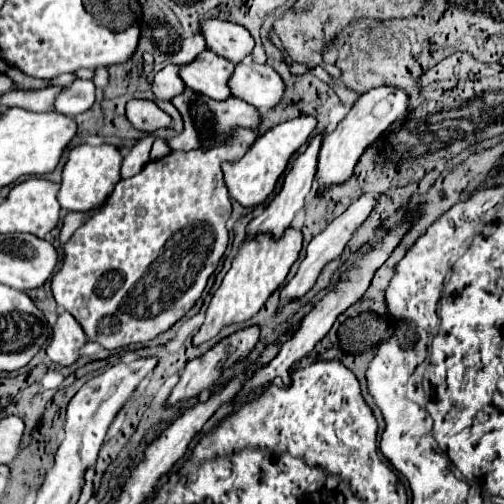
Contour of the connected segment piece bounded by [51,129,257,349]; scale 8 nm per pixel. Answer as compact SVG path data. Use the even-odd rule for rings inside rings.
M241 129L223 147L213 147L209 151L199 151L199 149L195 149L195 151L173 151L171 155L167 155L163 159L149 161L143 167L143 171L137 173L135 177L121 179L117 183L115 191L111 193L111 197L107 199L107 203L101 207L101 211L97 211L83 227L79 227L75 231L75 235L63 245L65 261L63 261L63 267L55 273L53 283L51 283L51 289L53 289L53 295L55 295L57 305L65 307L81 323L81 327L85 329L89 341L97 341L105 349L117 349L117 347L147 343L147 341L155 339L159 333L167 331L175 321L179 321L195 305L195 301L201 297L201 293L203 293L203 289L207 285L207 279L217 269L217 263L223 257L223 253L227 249L227 243L229 243L229 231L227 231L225 223L227 223L227 219L231 215L231 199L229 199L227 185L223 183L221 163L225 163L225 161L233 163L235 159L241 159L245 155L245 151L247 151L245 145L251 145L255 139L257 139L257 131L251 131L251 129L245 131L245 129Z

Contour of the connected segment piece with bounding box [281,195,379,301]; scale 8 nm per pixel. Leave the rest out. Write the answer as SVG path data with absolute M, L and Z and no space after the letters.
M361 195L357 201L351 203L351 207L349 207L343 215L339 215L323 233L319 233L317 237L313 237L311 243L309 243L309 247L307 247L307 255L305 255L305 259L301 261L301 267L299 267L297 275L281 289L281 297L287 297L289 301L293 301L293 299L301 299L303 295L307 295L307 293L313 289L313 285L315 285L319 273L323 271L323 267L325 267L327 263L331 263L333 259L337 259L337 257L343 253L345 245L349 243L349 239L353 237L353 233L365 223L365 219L371 215L371 211L375 209L377 201L379 201L379 195Z

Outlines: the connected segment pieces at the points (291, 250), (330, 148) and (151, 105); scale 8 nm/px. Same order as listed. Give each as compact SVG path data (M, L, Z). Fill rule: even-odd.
M287 229L285 235L275 241L269 235L259 235L255 237L255 241L245 241L239 249L239 253L233 259L231 269L227 271L221 287L215 291L209 309L207 309L207 317L205 323L201 325L199 333L193 337L193 345L199 347L207 341L211 341L213 337L217 337L217 333L233 323L243 323L249 321L251 317L255 317L259 313L259 309L265 305L265 301L269 299L269 295L279 289L291 269L291 265L299 259L299 253L303 249L303 237L299 229Z
M377 87L373 91L363 93L359 101L353 105L353 109L347 113L347 117L337 125L337 129L323 137L317 163L317 185L319 185L317 191L323 193L351 179L351 175L355 175L355 167L363 151L369 145L373 145L399 115L405 113L407 105L409 105L407 95L397 87Z
M131 99L127 103L127 119L139 131L153 133L163 127L171 127L171 117L161 111L155 101L149 99Z

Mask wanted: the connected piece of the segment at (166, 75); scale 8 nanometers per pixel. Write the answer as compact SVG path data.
M167 63L153 77L153 93L157 99L163 99L163 101L171 101L175 95L181 95L185 87L187 85L183 85L183 79L179 79L177 63Z

